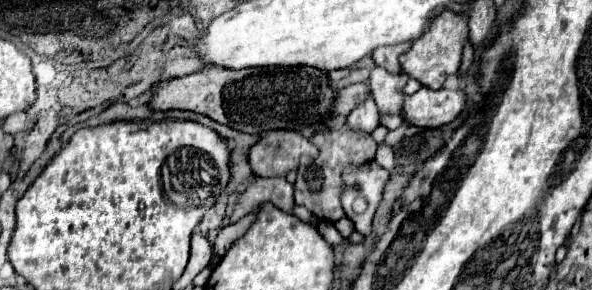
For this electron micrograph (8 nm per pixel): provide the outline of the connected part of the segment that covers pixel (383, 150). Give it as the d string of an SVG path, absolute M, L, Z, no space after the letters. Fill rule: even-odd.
M381 144L377 149L375 161L391 172L396 167L394 149L386 144Z

